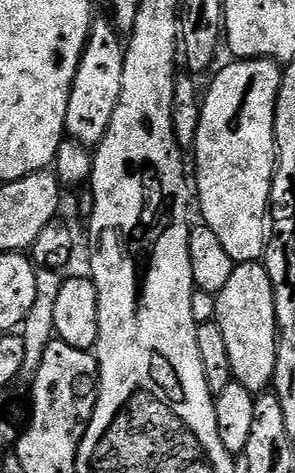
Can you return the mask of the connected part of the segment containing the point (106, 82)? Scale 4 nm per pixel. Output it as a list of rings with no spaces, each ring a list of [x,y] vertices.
[[[95,18],[88,35],[78,73],[71,87],[70,102],[67,106],[65,132],[84,147],[99,146],[102,137],[109,131],[122,91],[122,74],[125,69],[125,46],[117,28],[108,20]]]

